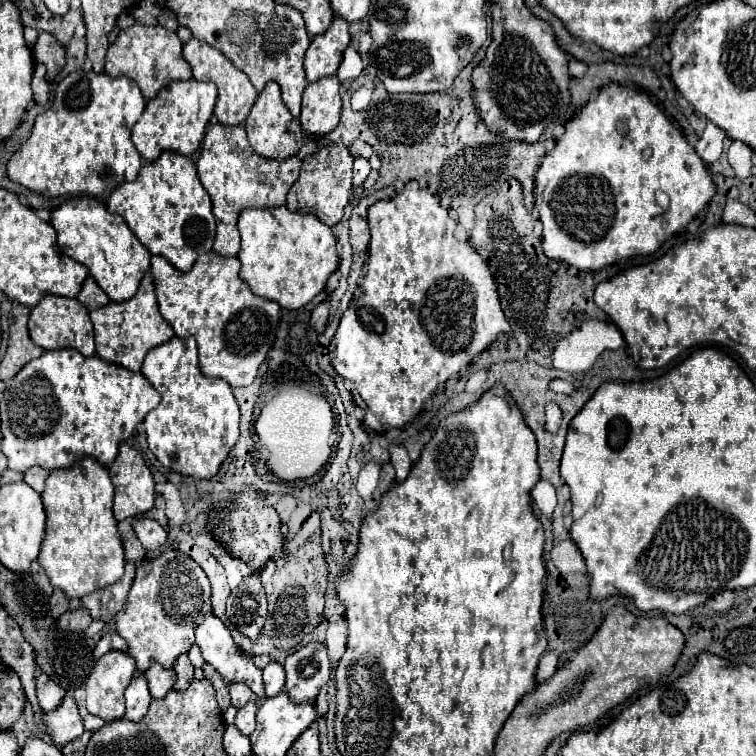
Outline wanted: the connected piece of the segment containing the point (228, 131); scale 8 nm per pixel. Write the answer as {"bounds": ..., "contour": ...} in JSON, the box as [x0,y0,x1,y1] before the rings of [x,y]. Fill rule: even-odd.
{"bounds":[196,122,300,256],"contour":[[[218,122],[210,124],[206,130],[196,168],[198,178],[204,190],[210,194],[214,206],[214,218],[218,226],[214,238],[214,252],[220,256],[236,256],[240,250],[240,236],[236,228],[240,212],[246,208],[286,204],[286,194],[300,172],[300,160],[296,156],[284,160],[264,158],[252,150],[242,126],[224,126]]]}

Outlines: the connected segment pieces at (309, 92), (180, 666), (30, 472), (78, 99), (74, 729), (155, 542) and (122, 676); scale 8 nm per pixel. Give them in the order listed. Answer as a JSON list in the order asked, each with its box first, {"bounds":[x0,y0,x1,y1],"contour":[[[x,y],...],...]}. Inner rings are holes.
[{"bounds":[300,76,340,136],"contour":[[[326,76],[310,82],[302,94],[300,124],[304,132],[322,136],[336,128],[340,122],[340,82],[336,76]]]},{"bounds":[174,654,194,690],"contour":[[[188,654],[178,656],[178,660],[174,662],[174,672],[176,672],[176,676],[178,676],[178,680],[176,680],[176,684],[174,684],[174,690],[184,690],[184,688],[188,688],[190,680],[192,680],[192,676],[194,676],[194,666],[190,664]]]},{"bounds":[24,466,50,494],"contour":[[[32,466],[32,468],[28,468],[28,470],[24,472],[24,482],[28,482],[38,494],[42,494],[42,490],[44,490],[44,480],[46,480],[48,474],[50,474],[50,472],[44,470],[44,468],[40,468],[40,466]]]},{"bounds":[8,70,146,196],"contour":[[[76,70],[56,88],[52,106],[36,116],[30,136],[8,160],[8,178],[42,196],[108,196],[122,182],[134,180],[142,168],[142,156],[130,140],[130,130],[142,116],[146,100],[138,84],[128,76],[112,78],[108,74]]]},{"bounds":[46,694,84,746],"contour":[[[70,694],[62,700],[60,708],[46,714],[46,720],[48,720],[48,728],[52,728],[52,740],[58,746],[68,744],[70,740],[78,738],[84,732],[78,706]]]},{"bounds":[134,518,166,550],"contour":[[[134,518],[134,532],[146,550],[160,548],[166,542],[166,530],[152,518]]]},{"bounds":[84,652,136,722],"contour":[[[106,652],[94,664],[84,688],[86,708],[106,722],[124,716],[124,688],[136,672],[136,662],[126,652]]]}]

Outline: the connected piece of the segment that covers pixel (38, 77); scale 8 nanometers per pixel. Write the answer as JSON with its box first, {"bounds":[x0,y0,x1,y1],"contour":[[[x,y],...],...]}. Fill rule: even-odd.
{"bounds":[32,64,48,104],"contour":[[[36,64],[34,78],[32,78],[32,90],[34,90],[34,102],[46,104],[48,102],[48,82],[46,82],[46,68],[42,64]]]}

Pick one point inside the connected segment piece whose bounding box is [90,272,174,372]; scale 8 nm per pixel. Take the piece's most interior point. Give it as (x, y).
(124, 331)

